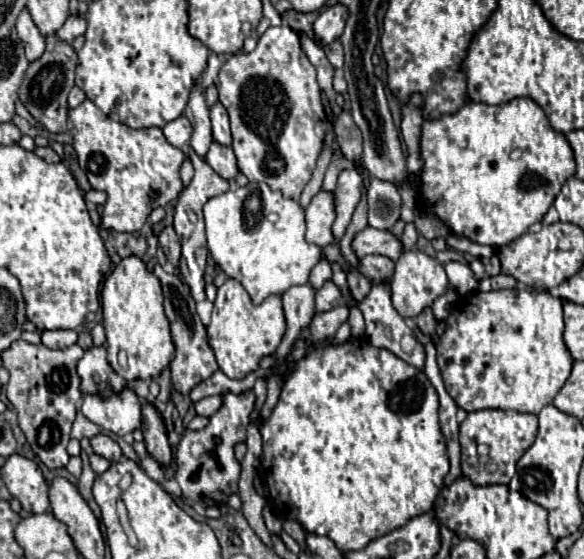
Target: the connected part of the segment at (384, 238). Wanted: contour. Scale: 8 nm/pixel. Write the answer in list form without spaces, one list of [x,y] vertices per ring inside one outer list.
[[[366,227],[362,229],[352,243],[356,255],[362,259],[364,255],[376,253],[376,255],[390,255],[392,261],[398,261],[398,257],[406,251],[402,245],[402,239],[396,237],[392,231],[386,229],[374,229]]]

